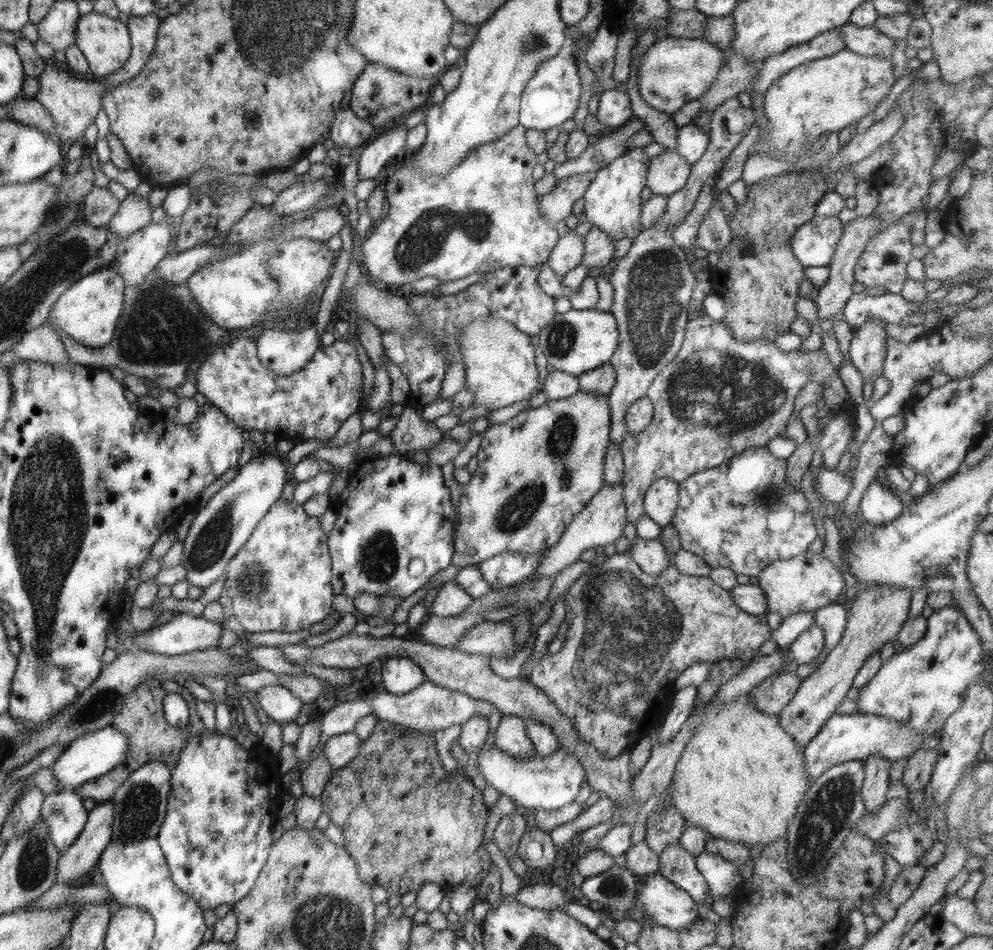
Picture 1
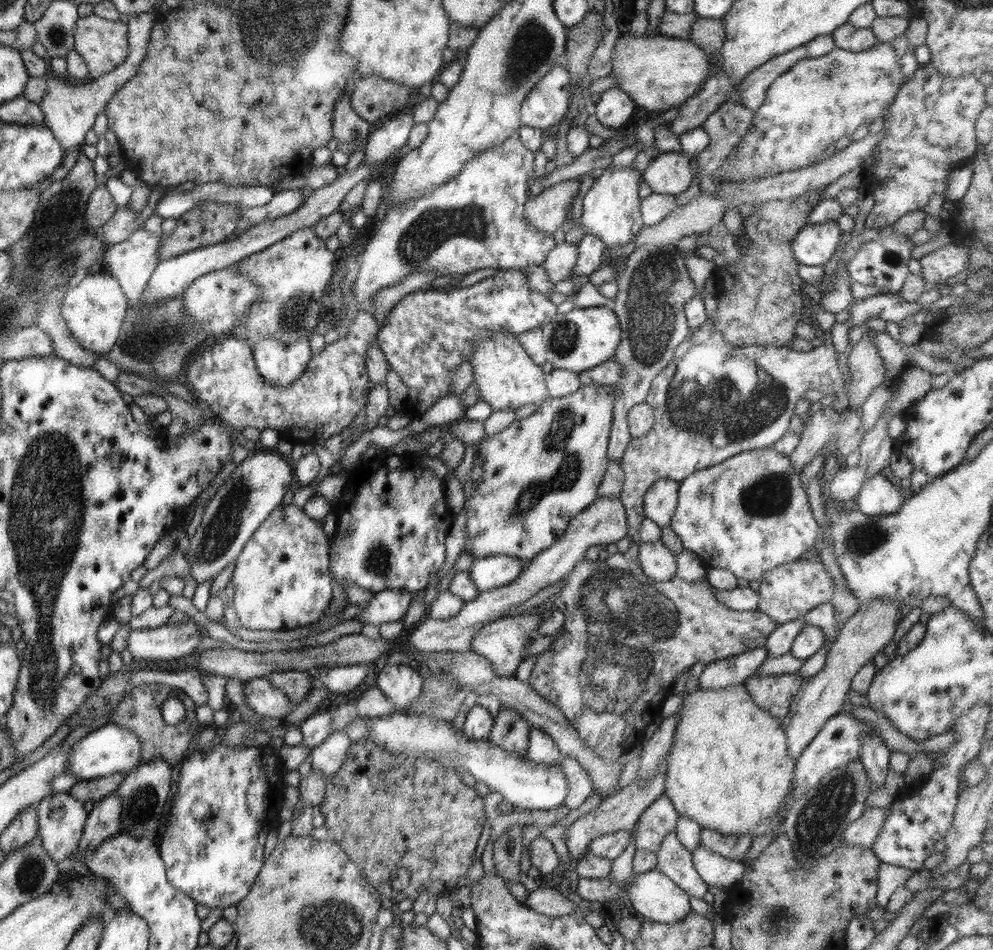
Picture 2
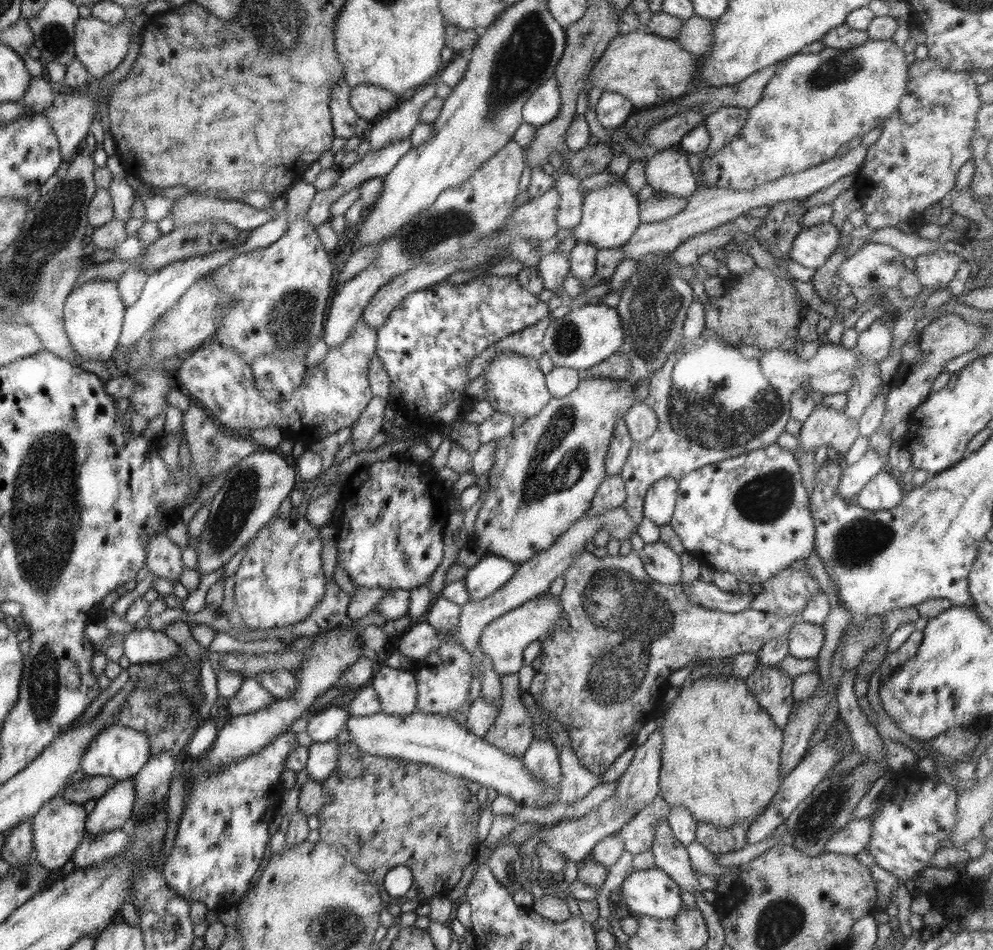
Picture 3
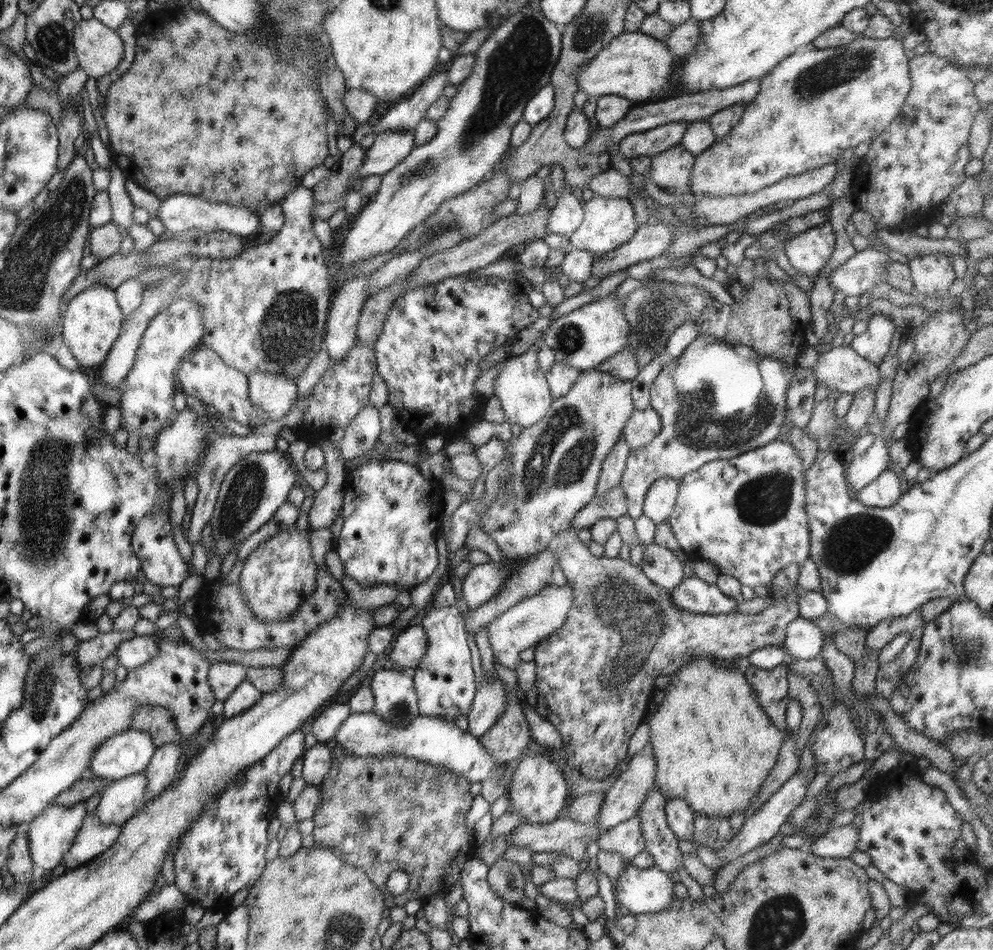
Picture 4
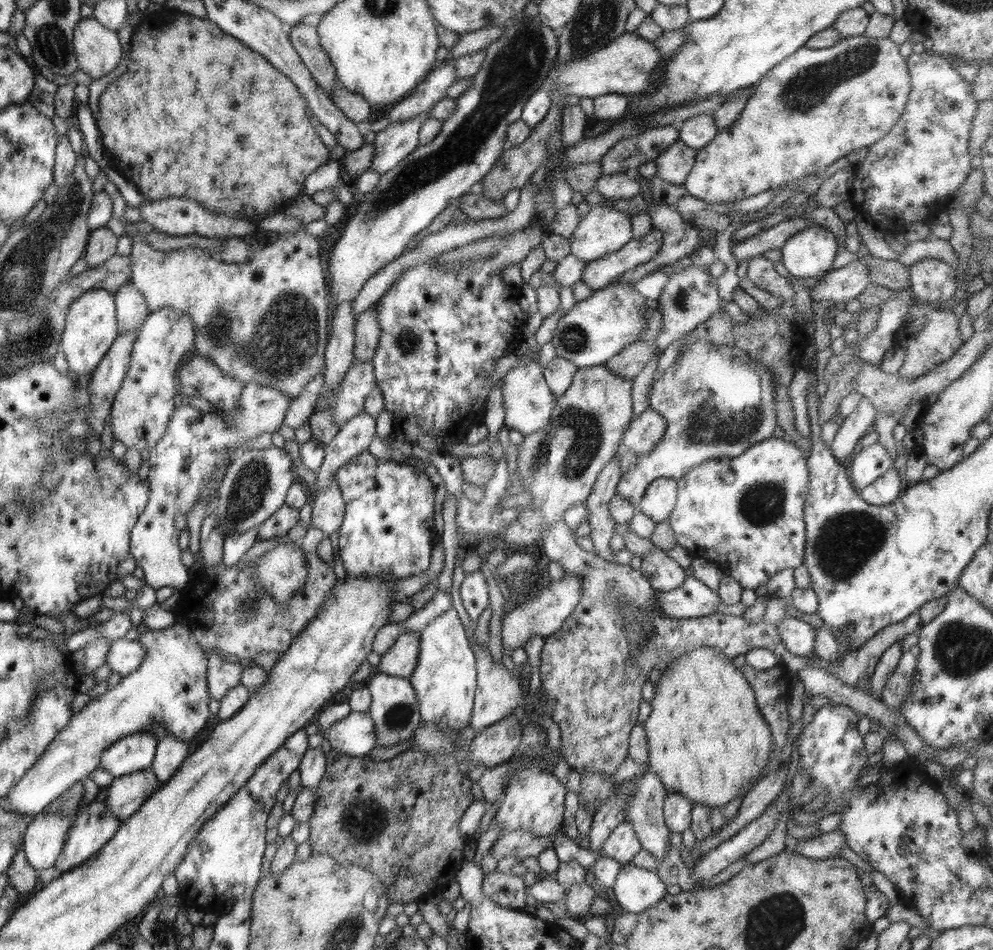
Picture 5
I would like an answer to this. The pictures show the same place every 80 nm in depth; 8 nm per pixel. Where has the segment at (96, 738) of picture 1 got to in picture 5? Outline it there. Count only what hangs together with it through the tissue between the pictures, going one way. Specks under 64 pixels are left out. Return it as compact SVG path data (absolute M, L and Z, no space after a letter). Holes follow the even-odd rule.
M134 733L123 737L103 753L99 769L112 774L112 778L151 769L158 745L156 736L150 733Z

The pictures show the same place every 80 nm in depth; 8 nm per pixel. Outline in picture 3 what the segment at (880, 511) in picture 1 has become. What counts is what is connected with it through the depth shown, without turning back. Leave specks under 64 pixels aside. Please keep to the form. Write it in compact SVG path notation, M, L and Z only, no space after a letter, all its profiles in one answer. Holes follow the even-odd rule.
M886 469L884 471L874 473L872 476L873 479L858 493L858 505L868 510L888 510L889 508L898 506L904 494L902 494L900 484L896 481L897 474L890 469Z

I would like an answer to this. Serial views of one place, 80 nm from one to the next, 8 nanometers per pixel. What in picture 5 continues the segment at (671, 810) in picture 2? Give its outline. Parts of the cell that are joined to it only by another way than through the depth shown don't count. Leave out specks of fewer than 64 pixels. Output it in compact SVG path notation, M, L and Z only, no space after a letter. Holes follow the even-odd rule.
M624 821L612 831L607 841L598 850L598 854L612 858L620 865L626 865L631 863L640 850L643 849L633 826Z

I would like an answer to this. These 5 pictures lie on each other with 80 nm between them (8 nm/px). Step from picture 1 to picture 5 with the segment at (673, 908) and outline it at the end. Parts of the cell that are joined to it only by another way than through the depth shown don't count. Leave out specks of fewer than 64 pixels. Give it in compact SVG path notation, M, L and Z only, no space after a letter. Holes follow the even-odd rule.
M629 863L622 865L610 893L617 910L640 914L643 910L657 903L667 893L666 887L656 870L643 870Z

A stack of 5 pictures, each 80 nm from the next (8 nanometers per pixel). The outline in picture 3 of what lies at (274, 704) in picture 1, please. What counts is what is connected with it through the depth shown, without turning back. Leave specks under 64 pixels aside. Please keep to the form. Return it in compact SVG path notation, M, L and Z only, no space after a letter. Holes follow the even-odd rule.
M253 676L243 679L241 689L228 700L226 707L230 716L250 715L269 705L276 696L272 696Z

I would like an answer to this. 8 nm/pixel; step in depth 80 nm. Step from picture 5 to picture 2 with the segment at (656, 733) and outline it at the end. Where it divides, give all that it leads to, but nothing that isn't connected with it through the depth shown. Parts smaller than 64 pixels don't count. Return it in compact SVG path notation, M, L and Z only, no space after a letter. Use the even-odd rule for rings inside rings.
M740 683L717 689L702 689L699 687L697 690L690 691L683 698L680 720L678 720L676 734L674 734L674 744L672 744L669 752L670 758L668 758L666 780L664 780L664 795L672 802L680 815L692 818L702 828L716 830L716 832L721 832L725 835L749 834L754 838L762 835L767 836L777 826L782 828L784 812L788 810L788 794L792 790L792 778L794 778L796 760L788 757L788 742L786 741L786 734L782 729L781 721L770 715L763 708L760 708L760 705L757 705L750 696L745 685Z

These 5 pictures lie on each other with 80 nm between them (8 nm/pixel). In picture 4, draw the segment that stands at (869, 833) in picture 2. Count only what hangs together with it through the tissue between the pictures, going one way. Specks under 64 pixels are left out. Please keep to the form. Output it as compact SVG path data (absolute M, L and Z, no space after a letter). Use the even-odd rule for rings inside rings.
M853 824L830 828L810 846L810 853L820 858L849 858L855 850L857 828Z

